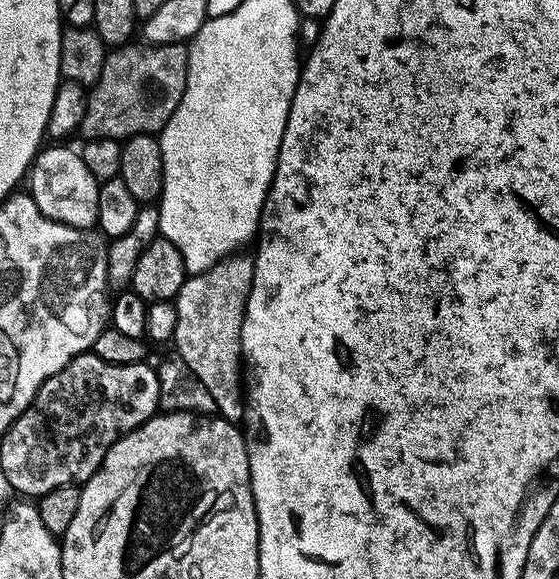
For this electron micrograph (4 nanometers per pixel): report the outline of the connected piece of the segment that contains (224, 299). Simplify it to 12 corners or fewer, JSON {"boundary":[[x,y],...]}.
{"boundary":[[226,257],[174,300],[174,352],[245,417],[241,327],[255,270]]}

